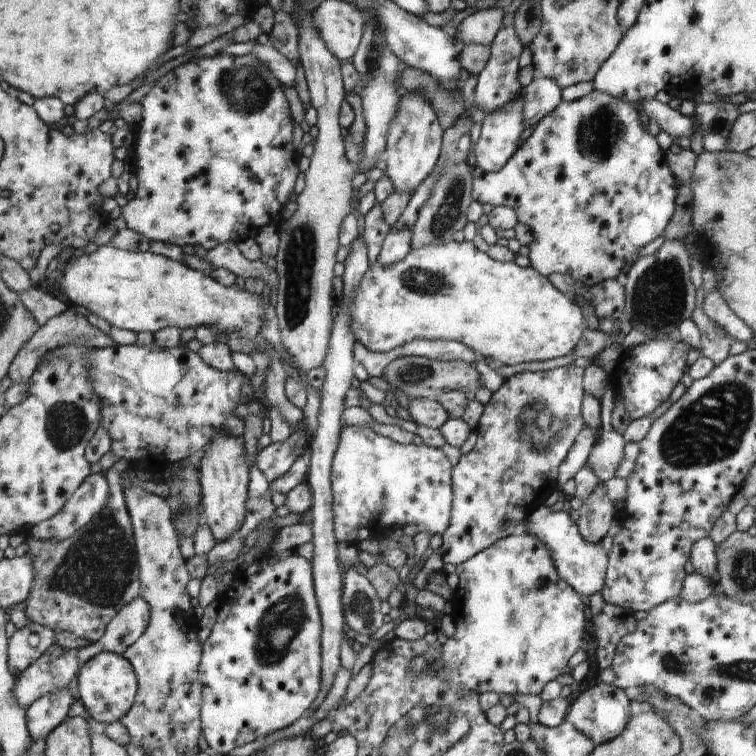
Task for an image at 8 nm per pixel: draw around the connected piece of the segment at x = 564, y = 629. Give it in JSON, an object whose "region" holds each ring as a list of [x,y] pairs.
{"region":[[[526,532],[497,540],[472,559],[457,565],[455,572],[459,585],[455,589],[457,597],[452,600],[454,635],[444,642],[439,657],[431,665],[420,655],[409,664],[409,670],[423,677],[431,669],[460,693],[540,694],[550,680],[564,673],[568,660],[580,648],[586,618],[582,598],[557,572],[552,552],[537,536]]]}

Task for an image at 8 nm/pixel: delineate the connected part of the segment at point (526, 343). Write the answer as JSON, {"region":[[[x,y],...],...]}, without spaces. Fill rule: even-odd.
{"region":[[[466,239],[410,248],[402,260],[385,267],[377,260],[369,264],[368,272],[349,302],[349,315],[355,340],[369,351],[388,353],[414,339],[440,339],[461,342],[475,353],[500,360],[504,365],[566,356],[573,352],[584,330],[580,306],[568,295],[560,294],[548,277],[531,266],[520,267],[514,261],[494,260],[488,252],[480,251]]]}

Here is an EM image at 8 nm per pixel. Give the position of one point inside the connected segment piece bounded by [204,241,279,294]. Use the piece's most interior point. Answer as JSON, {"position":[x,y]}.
{"position":[227,254]}

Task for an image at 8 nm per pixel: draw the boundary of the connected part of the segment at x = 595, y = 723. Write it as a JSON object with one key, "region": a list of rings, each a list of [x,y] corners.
{"region":[[[597,682],[571,703],[565,721],[581,730],[596,745],[616,738],[626,728],[630,715],[630,699],[615,686]]]}

